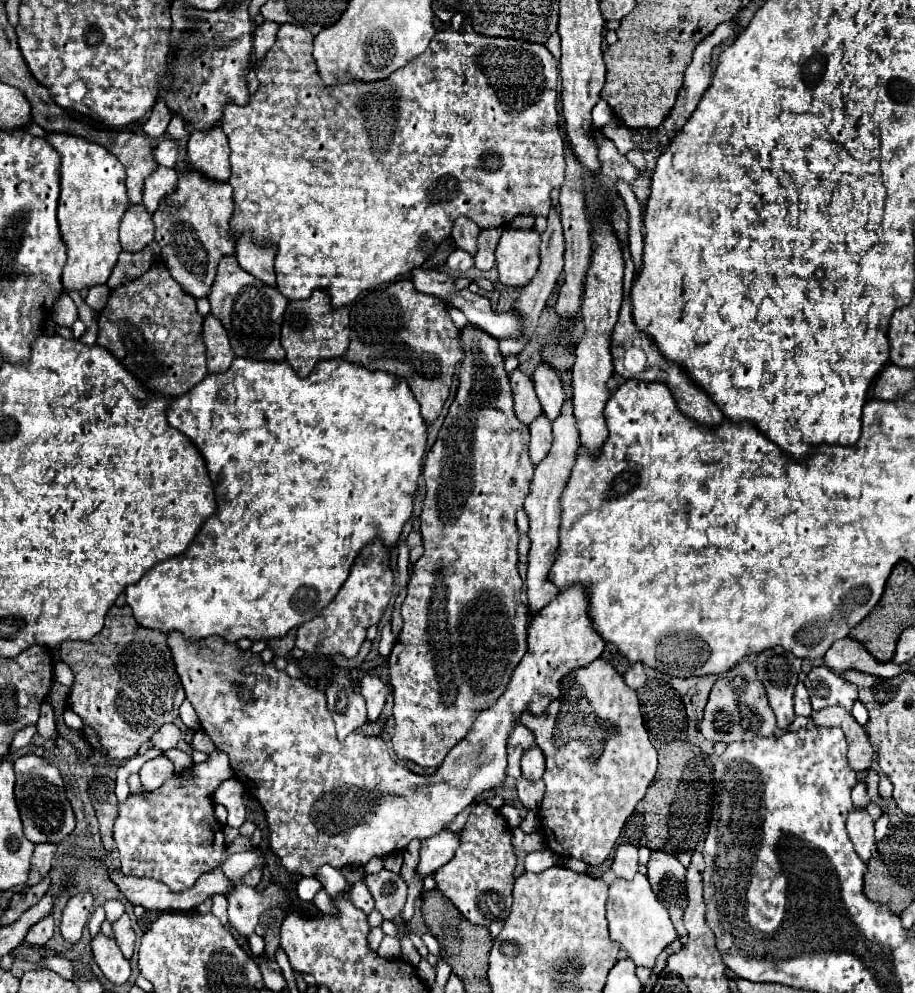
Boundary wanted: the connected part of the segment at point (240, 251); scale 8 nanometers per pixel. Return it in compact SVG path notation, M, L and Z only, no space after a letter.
M246 237L246 241L236 241L236 259L244 271L264 281L266 285L276 287L274 249L260 249L258 245L252 245L252 241L248 241Z

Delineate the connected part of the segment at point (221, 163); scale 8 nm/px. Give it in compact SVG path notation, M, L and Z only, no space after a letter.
M220 125L194 131L188 141L188 157L196 169L202 169L214 181L226 181L230 177L230 147Z

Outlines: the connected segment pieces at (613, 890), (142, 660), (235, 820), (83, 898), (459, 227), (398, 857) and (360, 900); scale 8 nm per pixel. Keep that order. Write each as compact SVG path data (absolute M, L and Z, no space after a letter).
M636 873L632 881L616 879L608 889L608 901L606 901L606 919L610 929L610 939L620 945L620 949L642 967L654 967L656 957L660 951L670 945L678 933L670 921L668 911L660 901L656 901L646 875Z
M128 605L112 607L106 615L106 623L98 635L90 641L64 641L60 645L62 661L70 665L74 673L74 683L68 695L68 707L80 715L86 727L98 733L98 747L90 753L90 763L94 767L114 765L124 759L130 759L138 753L140 745L150 741L150 737L164 725L172 723L178 717L178 707L186 699L180 679L174 671L174 661L166 645L166 635L156 629L142 627Z
M228 779L214 793L214 801L228 809L226 825L230 827L240 827L246 821L246 807L243 803L244 787L242 781Z
M84 891L82 895L74 895L64 913L62 913L62 923L60 923L60 931L64 935L66 941L76 943L92 915L94 909L94 895L90 891Z
M458 217L452 227L452 239L454 239L456 247L470 255L476 255L478 233L480 233L480 227L474 225L474 221L470 221L468 217Z
M401 851L391 853L383 859L383 866L396 874L400 873L403 864L403 854Z
M358 881L356 885L352 885L352 889L350 889L350 901L352 901L358 909L362 909L364 913L370 913L370 911L374 909L372 895L370 895L368 887L366 887L362 881Z

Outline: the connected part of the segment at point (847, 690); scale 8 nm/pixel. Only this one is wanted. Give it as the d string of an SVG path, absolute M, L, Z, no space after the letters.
M812 667L804 685L808 689L814 711L830 705L840 705L850 711L852 703L856 701L856 687L828 667Z

